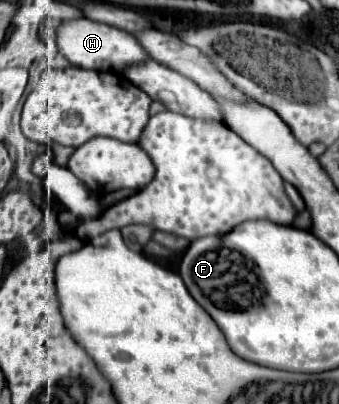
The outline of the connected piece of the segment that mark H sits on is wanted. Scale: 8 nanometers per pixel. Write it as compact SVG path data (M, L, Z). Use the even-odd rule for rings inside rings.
M85 17L79 19L67 19L57 25L55 41L59 47L59 53L75 67L95 69L95 71L117 71L121 73L131 63L139 63L141 59L149 57L145 49L135 41L135 37L123 29L111 27L107 23L89 21Z

